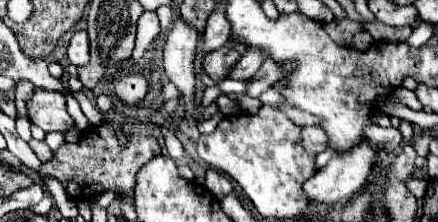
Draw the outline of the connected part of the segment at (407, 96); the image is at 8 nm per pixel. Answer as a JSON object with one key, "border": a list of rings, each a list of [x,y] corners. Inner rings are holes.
{"border":[[[400,86],[394,94],[396,94],[396,98],[400,98],[400,102],[402,102],[402,104],[410,106],[412,110],[422,110],[422,104],[420,104],[420,100],[416,98],[416,94],[414,94],[414,92],[410,92],[410,90],[406,90],[404,86]]]}

